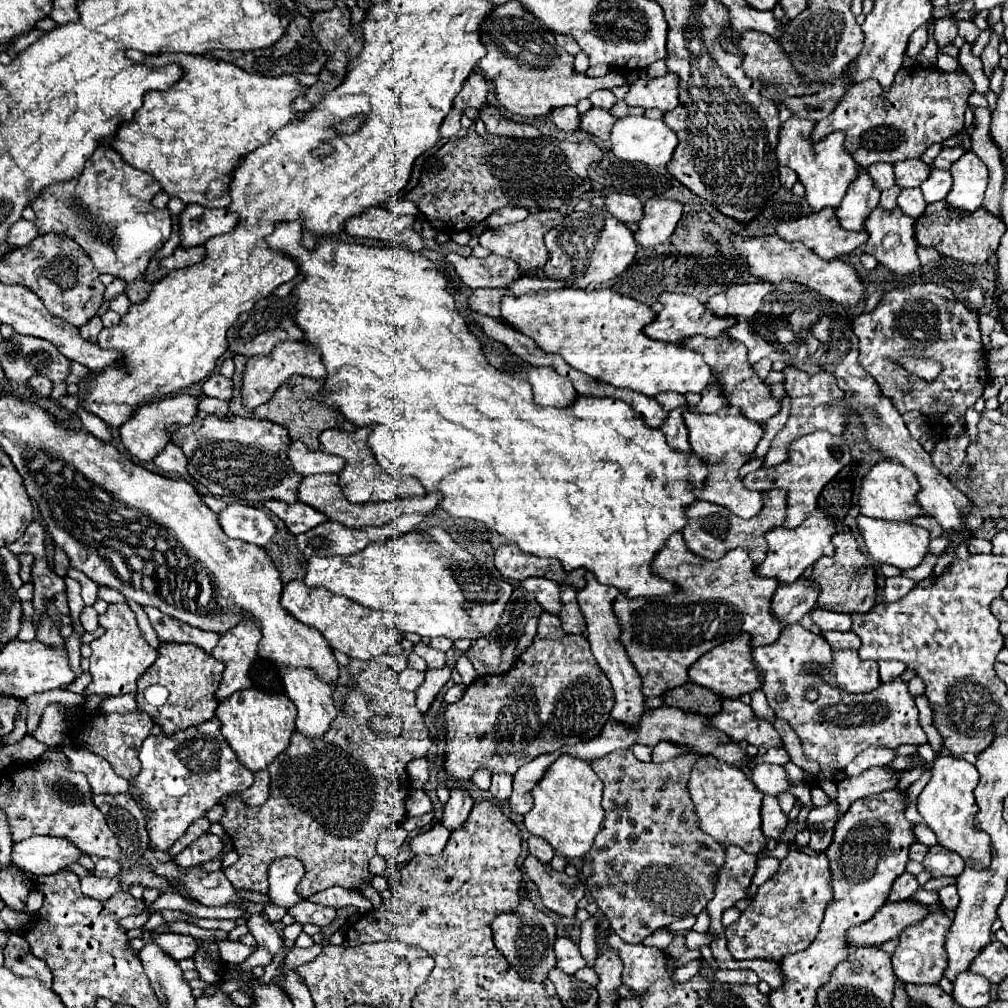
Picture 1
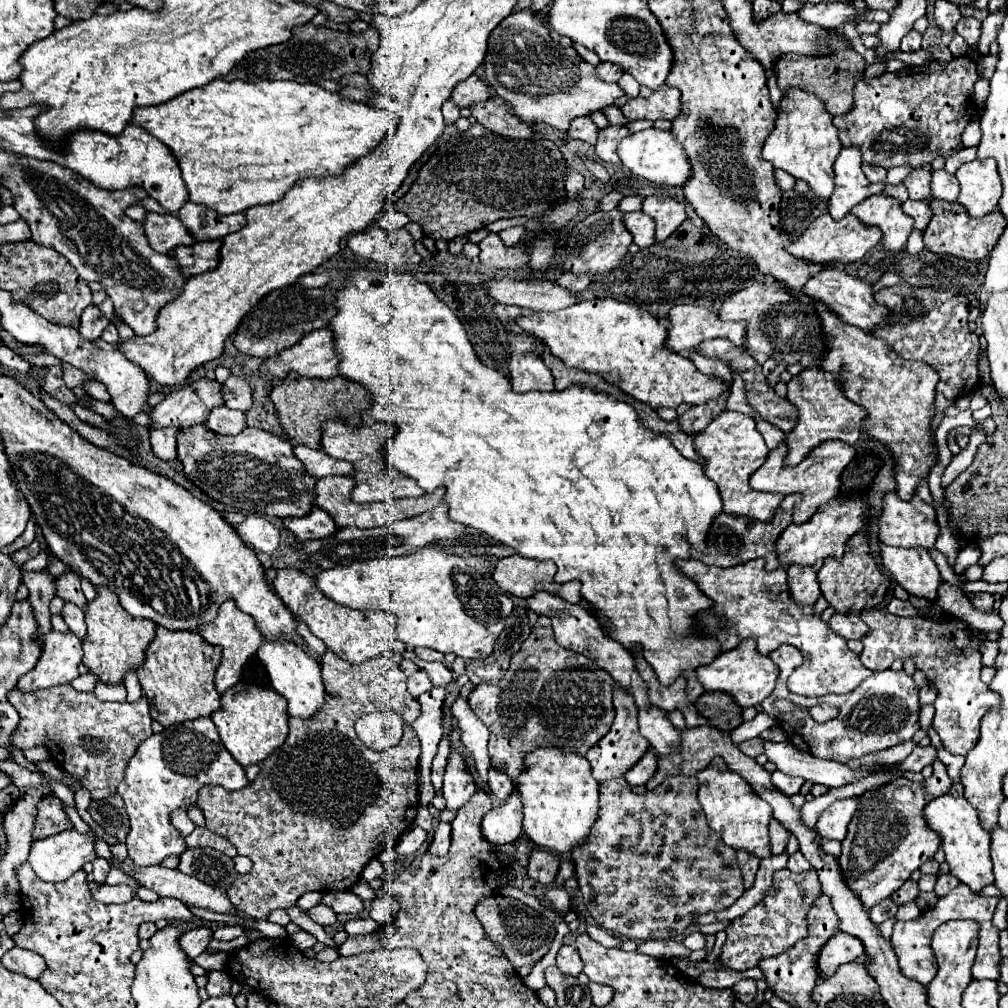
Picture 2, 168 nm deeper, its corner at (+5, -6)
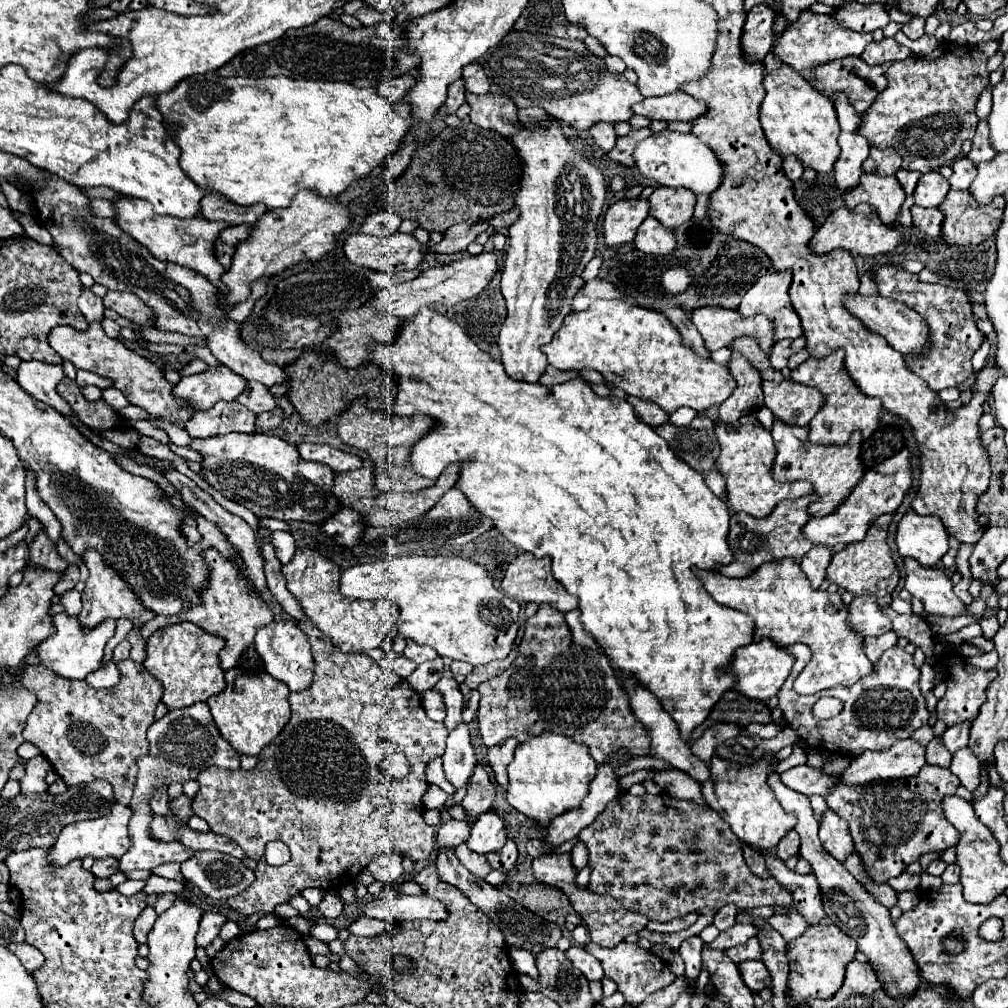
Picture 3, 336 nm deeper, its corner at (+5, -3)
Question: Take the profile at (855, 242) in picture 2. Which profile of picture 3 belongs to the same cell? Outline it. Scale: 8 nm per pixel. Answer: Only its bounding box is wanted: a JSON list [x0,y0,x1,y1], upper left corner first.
[810,205,902,255]

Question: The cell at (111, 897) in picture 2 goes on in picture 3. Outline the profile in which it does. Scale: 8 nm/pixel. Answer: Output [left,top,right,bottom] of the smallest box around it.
[116,879,146,895]

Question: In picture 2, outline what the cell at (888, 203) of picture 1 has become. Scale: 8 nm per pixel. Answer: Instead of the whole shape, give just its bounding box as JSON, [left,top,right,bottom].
[884,184,908,202]

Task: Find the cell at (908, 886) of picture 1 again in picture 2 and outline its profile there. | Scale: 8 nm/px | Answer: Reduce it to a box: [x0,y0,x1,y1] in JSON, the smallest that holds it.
[892,880,918,906]

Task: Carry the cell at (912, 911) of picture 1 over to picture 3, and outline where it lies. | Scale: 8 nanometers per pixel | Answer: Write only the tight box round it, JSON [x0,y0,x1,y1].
[786,925,856,1005]

